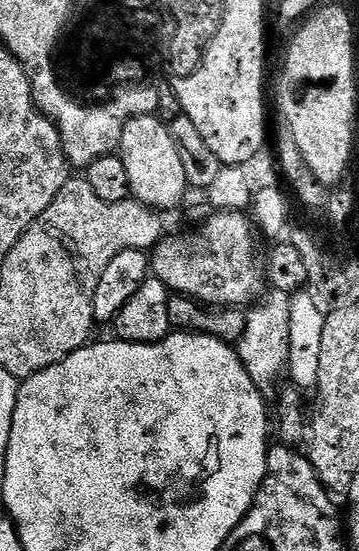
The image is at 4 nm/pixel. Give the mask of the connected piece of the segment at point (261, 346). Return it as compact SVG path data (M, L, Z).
M270 288L261 300L252 304L247 311L246 329L236 346L239 360L245 365L250 380L264 398L274 398L279 391L282 375L287 371L289 359L289 325L291 324L291 295Z

